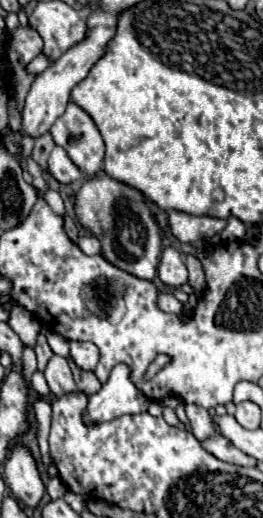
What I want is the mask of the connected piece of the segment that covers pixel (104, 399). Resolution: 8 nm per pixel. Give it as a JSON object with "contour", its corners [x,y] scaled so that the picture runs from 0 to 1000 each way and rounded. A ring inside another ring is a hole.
{"contour":[[[441,705],[403,743],[357,763],[335,766],[335,782],[319,790],[319,817],[365,820],[395,813],[426,813],[456,801],[548,797],[570,774],[510,747],[494,736],[494,712],[479,705]]]}

